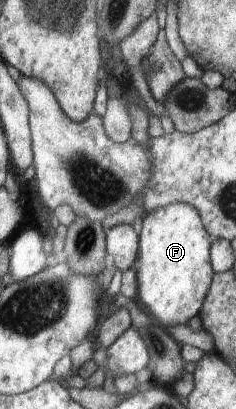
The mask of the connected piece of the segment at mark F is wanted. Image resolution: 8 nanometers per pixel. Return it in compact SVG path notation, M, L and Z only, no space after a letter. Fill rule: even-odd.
M174 202L161 208L145 212L142 217L140 235L134 233L130 224L118 224L110 228L107 234L106 249L110 254L109 262L114 269L122 272L134 267L136 272L137 297L136 301L143 303L152 315L152 319L158 325L167 329L176 324L187 324L188 320L197 315L200 305L204 303L204 295L207 295L208 285L212 283L214 271L209 257L213 238L202 223L202 217L198 210L187 203Z

